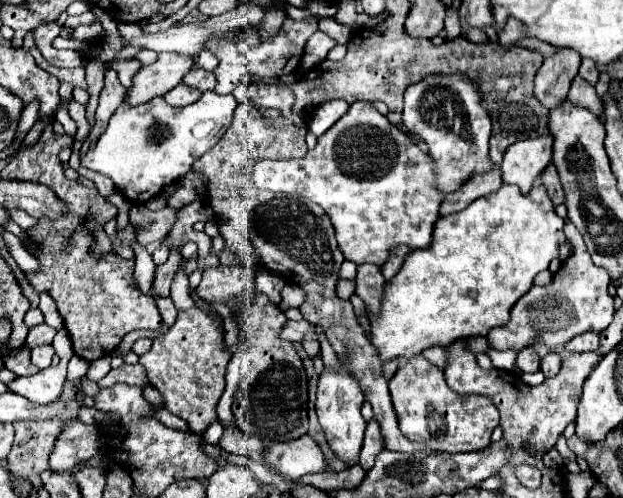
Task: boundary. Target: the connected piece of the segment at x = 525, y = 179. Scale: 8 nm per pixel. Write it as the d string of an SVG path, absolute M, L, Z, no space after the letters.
M531 137L517 141L505 151L501 163L503 183L517 185L521 193L529 193L537 175L551 163L553 155L553 137Z

